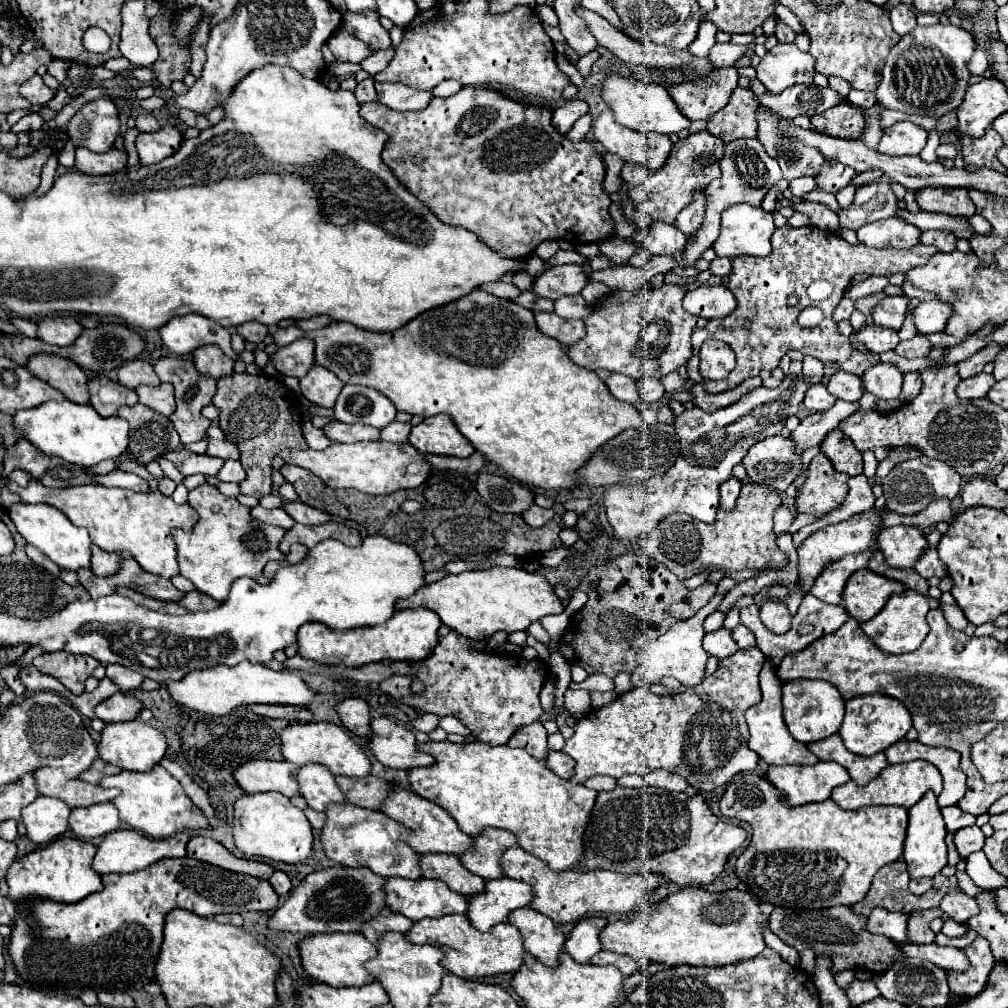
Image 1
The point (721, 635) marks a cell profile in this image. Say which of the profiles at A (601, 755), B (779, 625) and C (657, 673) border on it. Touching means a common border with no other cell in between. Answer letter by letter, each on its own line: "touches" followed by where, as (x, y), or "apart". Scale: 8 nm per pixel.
A: touches (729, 656)
B: apart
C: touches (703, 646)

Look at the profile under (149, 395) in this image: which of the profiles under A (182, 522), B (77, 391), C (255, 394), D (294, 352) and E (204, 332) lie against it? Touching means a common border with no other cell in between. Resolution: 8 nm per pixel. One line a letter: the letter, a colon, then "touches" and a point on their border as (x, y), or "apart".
A: apart
B: apart
C: apart
D: apart
E: apart

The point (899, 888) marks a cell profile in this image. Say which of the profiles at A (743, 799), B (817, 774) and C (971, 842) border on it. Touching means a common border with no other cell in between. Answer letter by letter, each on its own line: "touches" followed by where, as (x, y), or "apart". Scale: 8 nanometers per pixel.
A: touches (873, 878)
B: apart
C: apart

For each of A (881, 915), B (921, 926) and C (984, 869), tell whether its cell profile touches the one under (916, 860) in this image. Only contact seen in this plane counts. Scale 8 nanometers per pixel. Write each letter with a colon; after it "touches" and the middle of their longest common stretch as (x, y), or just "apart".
A: apart
B: apart
C: apart

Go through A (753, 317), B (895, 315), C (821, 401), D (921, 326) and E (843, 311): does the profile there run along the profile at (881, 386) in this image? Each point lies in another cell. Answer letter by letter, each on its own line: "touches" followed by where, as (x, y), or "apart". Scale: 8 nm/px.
A: touches (870, 367)
B: apart
C: apart
D: apart
E: apart

